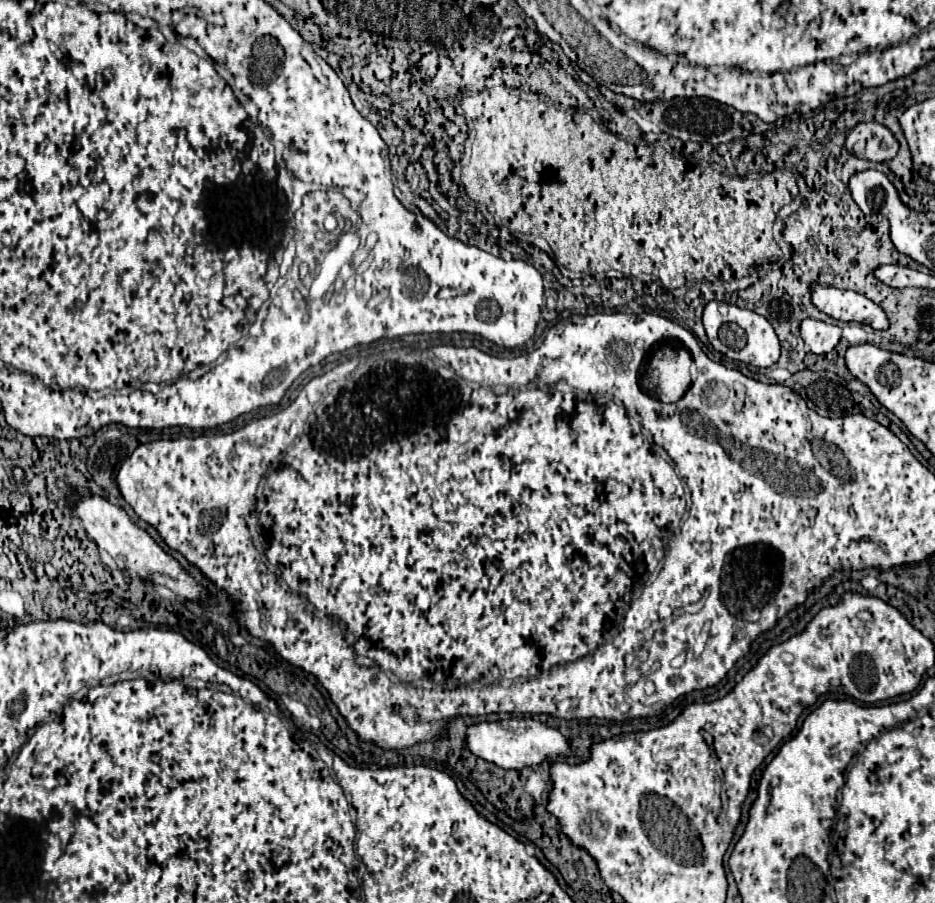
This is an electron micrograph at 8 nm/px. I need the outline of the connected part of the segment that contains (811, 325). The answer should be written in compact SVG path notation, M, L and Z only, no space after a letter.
M805 318L799 328L801 328L801 338L805 340L805 344L809 346L813 354L831 352L841 338L839 326L831 326L821 320L813 320L813 318Z

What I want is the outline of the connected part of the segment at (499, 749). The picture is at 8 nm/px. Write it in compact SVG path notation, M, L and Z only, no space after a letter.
M507 718L499 722L481 722L467 728L465 746L479 758L497 764L501 768L523 770L527 766L539 766L549 756L575 756L575 750L565 734L555 728L545 728L533 718Z

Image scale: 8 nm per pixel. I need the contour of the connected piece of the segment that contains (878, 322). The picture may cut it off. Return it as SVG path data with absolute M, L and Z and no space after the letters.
M815 282L811 284L811 302L835 320L861 322L875 330L883 330L889 326L883 308L853 290L839 290Z

